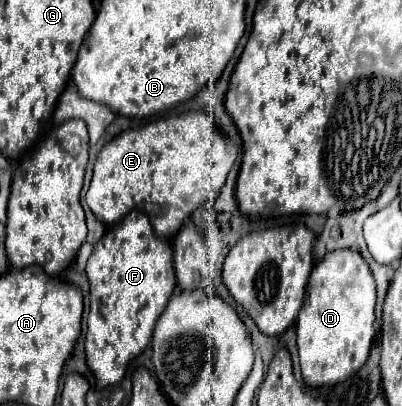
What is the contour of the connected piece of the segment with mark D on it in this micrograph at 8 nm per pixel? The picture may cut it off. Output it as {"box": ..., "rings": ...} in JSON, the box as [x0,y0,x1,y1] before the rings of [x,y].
{"box":[297,251,375,387],"rings":[[[329,251],[311,271],[305,303],[297,317],[301,373],[309,387],[337,385],[357,373],[375,337],[375,281],[359,251]]]}

